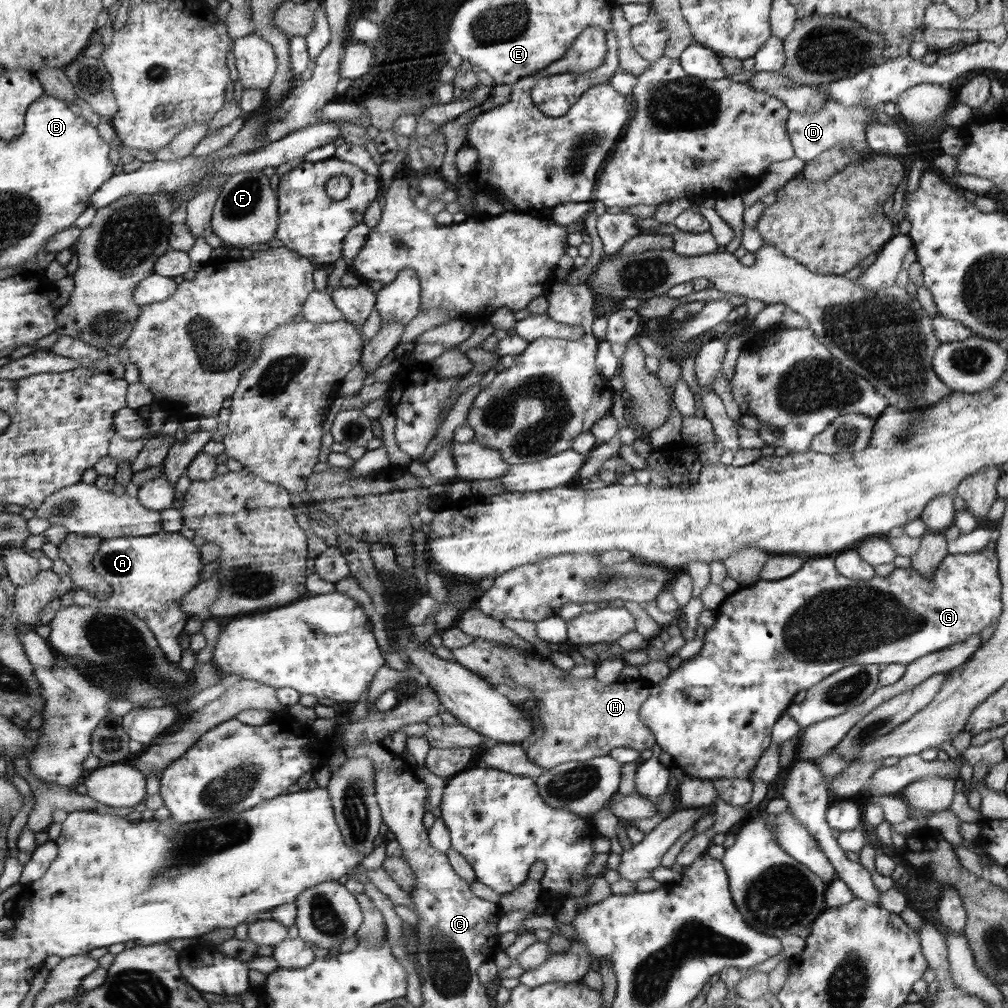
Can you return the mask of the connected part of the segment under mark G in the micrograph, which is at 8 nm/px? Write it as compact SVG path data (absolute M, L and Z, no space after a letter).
M990 541L984 548L978 552L968 554L950 554L948 553L936 569L934 576L925 578L911 569L894 569L888 577L874 576L870 580L854 580L846 578L836 567L833 558L814 558L808 560L802 565L797 573L788 578L777 581L767 581L759 579L750 586L742 586L735 592L728 595L724 602L715 609L716 622L707 629L703 637L703 647L697 656L689 660L682 661L677 670L670 672L668 678L654 686L653 693L650 694L646 703L641 707L641 721L656 736L656 742L665 753L666 758L670 760L673 766L680 768L684 775L700 780L722 780L724 778L747 778L750 772L753 772L757 762L761 760L764 750L770 746L772 738L770 732L774 724L788 712L793 705L793 699L796 694L802 690L813 689L818 682L825 681L832 674L842 668L854 664L904 664L908 665L918 661L927 655L946 650L948 646L962 642L973 634L979 634L984 628L994 626L998 622L1003 609L1001 601L1002 583L999 577L999 562L996 554L996 542Z

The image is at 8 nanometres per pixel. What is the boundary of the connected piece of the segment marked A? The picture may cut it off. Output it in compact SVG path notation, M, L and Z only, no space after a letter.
M162 530L150 536L103 539L95 552L92 566L108 581L111 595L106 600L99 600L87 590L77 589L72 599L80 607L106 606L134 613L151 628L170 662L179 664L183 649L178 643L178 636L185 632L184 625L189 616L180 608L177 600L201 581L204 565L199 548L192 539L184 537L180 532L168 533Z

